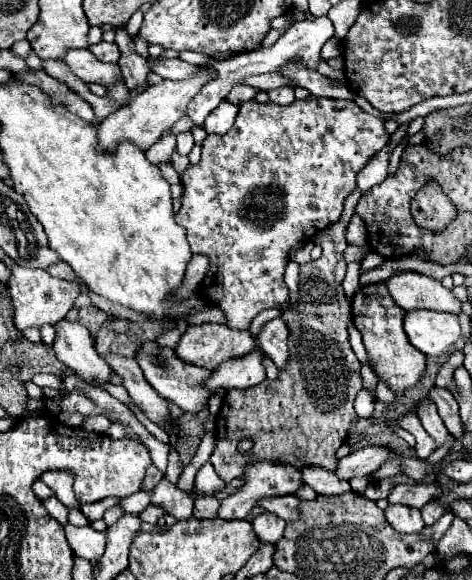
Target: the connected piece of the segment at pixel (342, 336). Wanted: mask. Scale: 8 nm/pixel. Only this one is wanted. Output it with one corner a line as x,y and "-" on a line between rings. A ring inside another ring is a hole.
354,190
354,196
346,198
344,212
338,220
338,224
330,224
326,230
324,238
320,240
320,246
324,248
322,256
318,260
310,260
308,264
300,266
300,298
296,304
284,304
282,310
282,320
286,322
290,336
288,336
288,362
284,368
280,368
276,380
264,380
262,384
248,388
248,390
228,390
216,420
216,438
218,446
210,456
212,466
216,468
218,476
222,480
234,480
242,476
242,468
250,464
250,460
282,460
286,464
292,464
294,468
304,468
304,466
322,466
328,470
336,468
336,450
346,442
350,428
358,422
358,414
354,412
352,404
362,388
362,378
360,378
360,362
356,354
350,348
348,342
348,322
352,320
350,314
350,300
344,290
342,290
342,280
346,274
346,262
344,262
344,250
348,248
346,242
346,228
350,224
350,216
354,214
354,208
360,200
360,190
-
250,438
254,442
254,448
248,454
238,452
238,444
242,440

